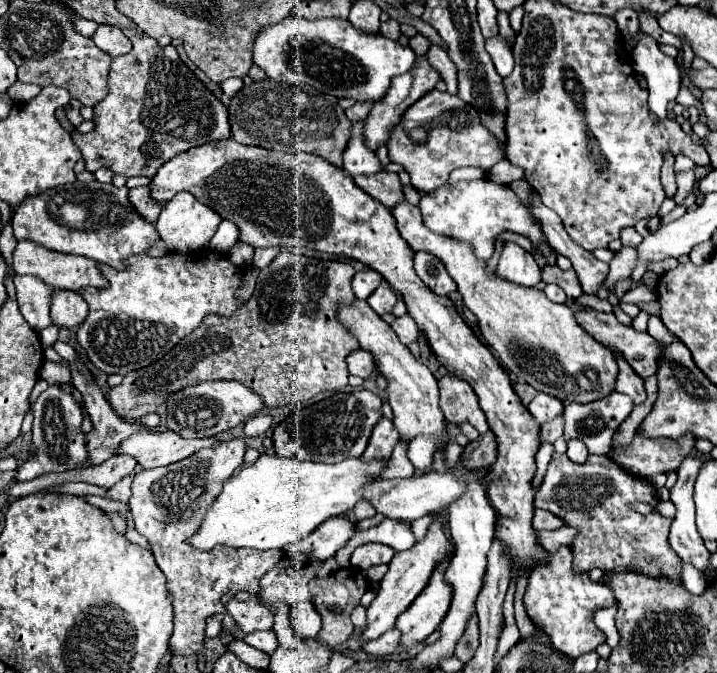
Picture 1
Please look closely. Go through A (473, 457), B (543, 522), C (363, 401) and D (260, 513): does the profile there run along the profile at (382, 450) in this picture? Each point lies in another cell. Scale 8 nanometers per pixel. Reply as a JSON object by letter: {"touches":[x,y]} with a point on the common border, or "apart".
{"A":"apart","B":"apart","C":{"touches":[370,435]},"D":{"touches":[373,458]}}

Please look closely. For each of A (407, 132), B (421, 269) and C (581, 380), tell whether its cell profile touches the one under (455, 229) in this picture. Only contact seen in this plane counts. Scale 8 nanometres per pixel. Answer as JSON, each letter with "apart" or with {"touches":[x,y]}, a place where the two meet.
{"A":{"touches":[435,189]},"B":"apart","C":{"touches":[448,237]}}

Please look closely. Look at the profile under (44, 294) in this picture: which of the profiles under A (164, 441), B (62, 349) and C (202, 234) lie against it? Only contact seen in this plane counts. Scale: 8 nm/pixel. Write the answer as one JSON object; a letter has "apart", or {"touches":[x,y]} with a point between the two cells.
{"A":"apart","B":"apart","C":"apart"}

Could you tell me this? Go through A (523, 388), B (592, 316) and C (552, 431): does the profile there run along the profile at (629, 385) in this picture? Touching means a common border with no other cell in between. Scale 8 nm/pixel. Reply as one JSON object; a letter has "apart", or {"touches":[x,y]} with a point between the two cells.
{"A":"apart","B":{"touches":[628,364]},"C":"apart"}

